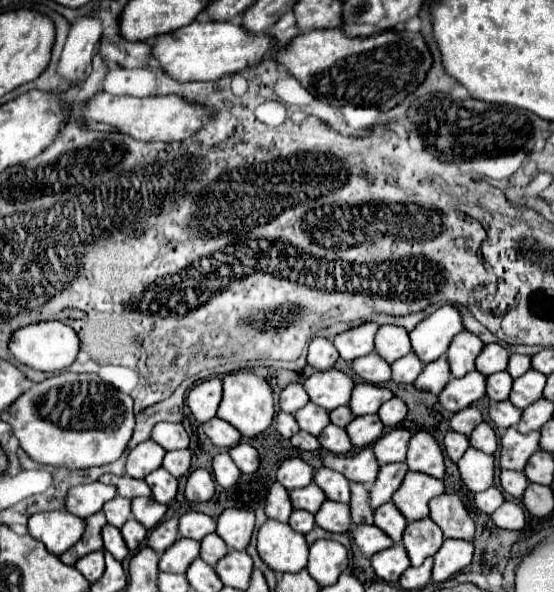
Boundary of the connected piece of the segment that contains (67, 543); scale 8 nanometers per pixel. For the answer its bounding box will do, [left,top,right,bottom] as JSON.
[28,509,86,555]

